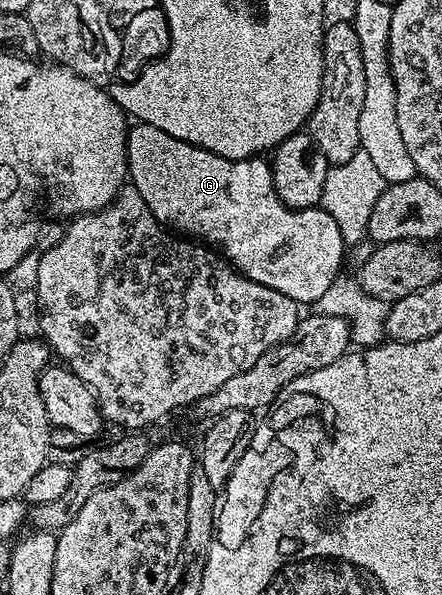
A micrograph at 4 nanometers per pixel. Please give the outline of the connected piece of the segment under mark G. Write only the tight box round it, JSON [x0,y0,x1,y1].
[126,123,348,306]

